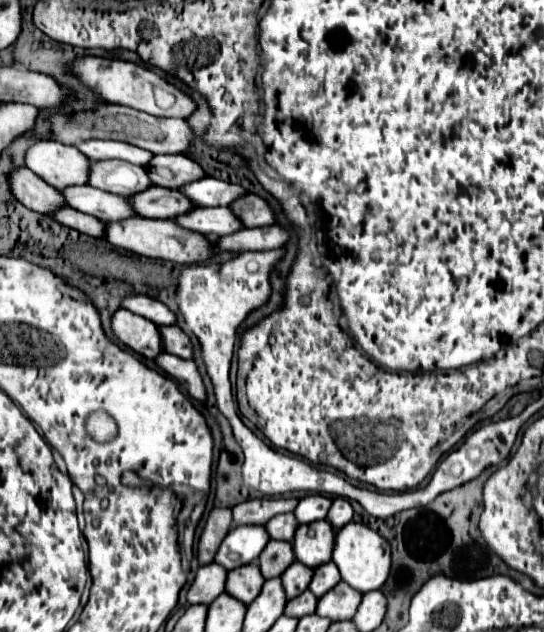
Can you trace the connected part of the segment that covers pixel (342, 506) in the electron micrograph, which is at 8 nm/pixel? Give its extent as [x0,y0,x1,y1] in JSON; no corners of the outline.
[326,497,352,529]

